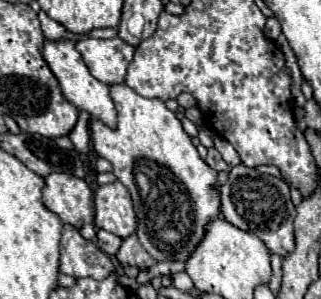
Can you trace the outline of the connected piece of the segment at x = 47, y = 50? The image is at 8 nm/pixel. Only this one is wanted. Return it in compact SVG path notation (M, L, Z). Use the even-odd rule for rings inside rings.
M46 40L42 56L48 62L50 70L54 72L54 76L58 78L62 96L68 102L72 102L76 108L88 112L90 120L100 120L100 122L104 122L106 126L110 126L114 130L114 126L116 126L116 108L114 108L112 98L110 98L110 86L102 84L100 80L96 80L90 74L82 56L78 54L78 50L74 50L74 42L50 42L50 40Z

